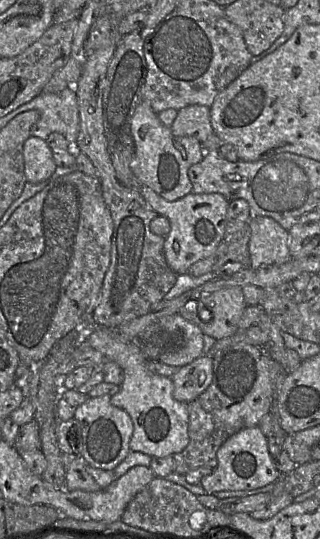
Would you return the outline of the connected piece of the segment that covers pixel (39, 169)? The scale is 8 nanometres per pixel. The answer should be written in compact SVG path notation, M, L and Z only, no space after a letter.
M30 136L24 143L24 171L26 181L38 183L49 179L55 169L56 163L53 159L53 151L43 140L36 136Z

